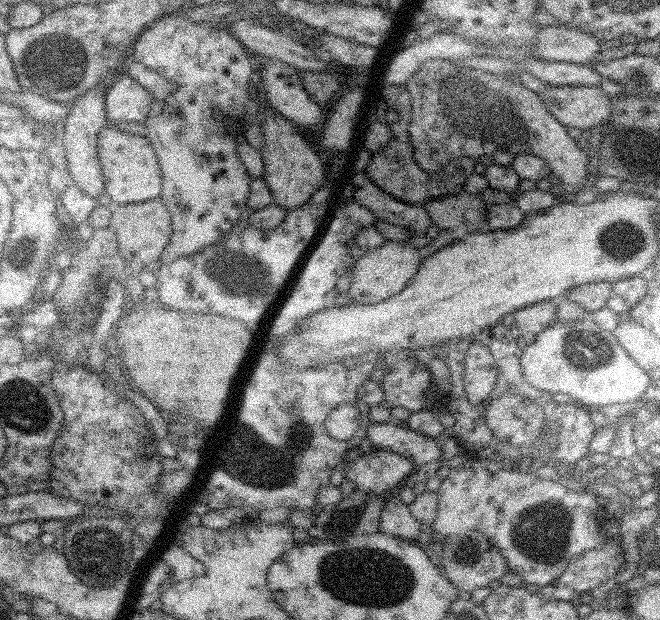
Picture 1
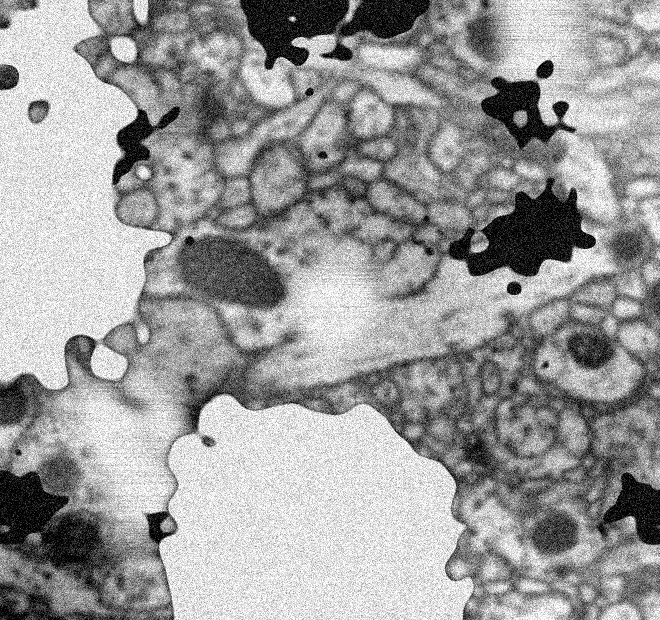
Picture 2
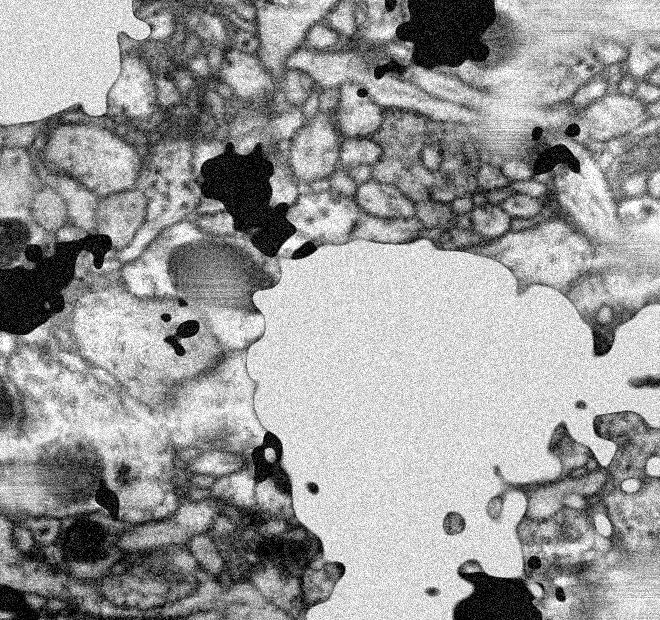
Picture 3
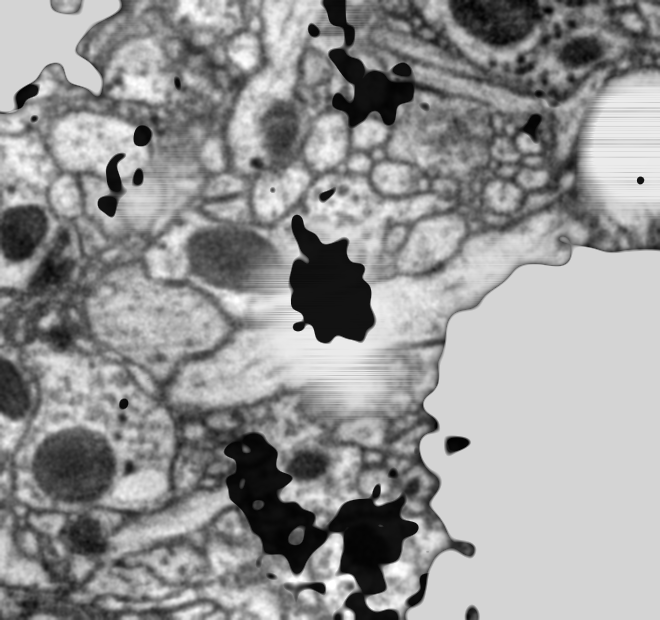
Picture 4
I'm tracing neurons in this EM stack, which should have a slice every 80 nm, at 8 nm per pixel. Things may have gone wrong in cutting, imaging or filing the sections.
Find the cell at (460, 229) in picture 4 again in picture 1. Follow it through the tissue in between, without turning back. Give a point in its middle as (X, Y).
(380, 275)

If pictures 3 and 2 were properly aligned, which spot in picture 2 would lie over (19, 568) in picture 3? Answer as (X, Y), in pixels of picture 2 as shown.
(9, 571)

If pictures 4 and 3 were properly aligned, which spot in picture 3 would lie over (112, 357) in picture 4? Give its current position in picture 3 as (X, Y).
(92, 371)

